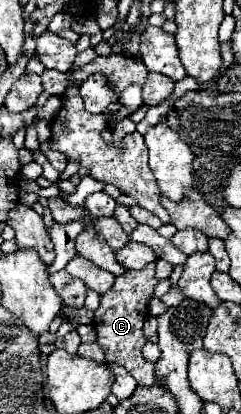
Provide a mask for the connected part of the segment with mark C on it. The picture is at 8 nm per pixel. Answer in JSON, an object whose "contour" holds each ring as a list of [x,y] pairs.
{"contour":[[[154,263],[140,271],[126,271],[124,275],[116,277],[114,285],[100,297],[100,307],[96,309],[94,317],[94,329],[96,329],[96,341],[102,345],[106,353],[106,363],[122,365],[132,377],[138,381],[140,387],[150,387],[156,381],[156,363],[146,361],[142,357],[142,347],[146,343],[146,337],[142,335],[144,321],[148,319],[148,299],[154,293],[154,287],[158,285],[158,279],[154,275]]]}

